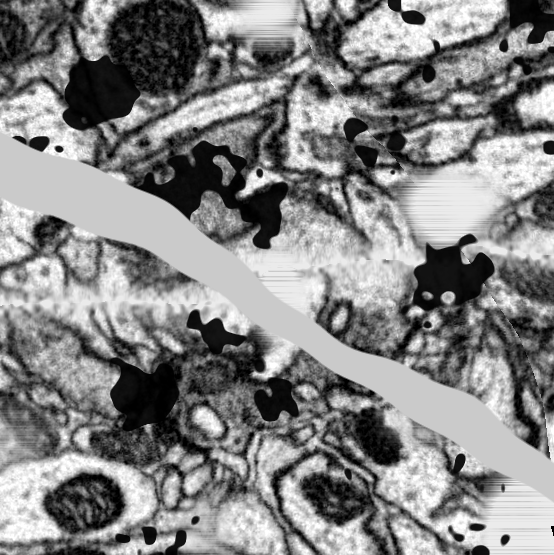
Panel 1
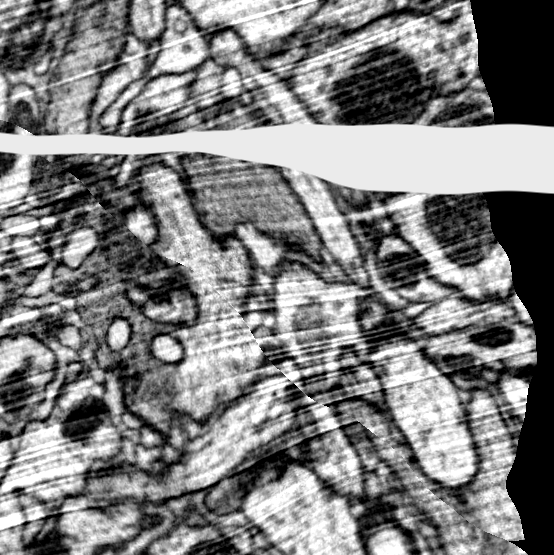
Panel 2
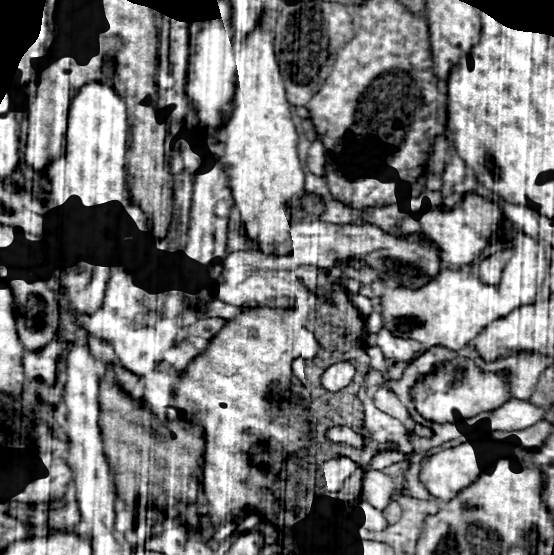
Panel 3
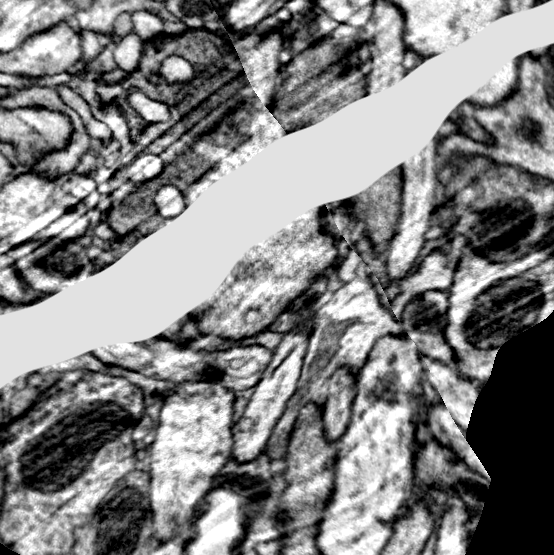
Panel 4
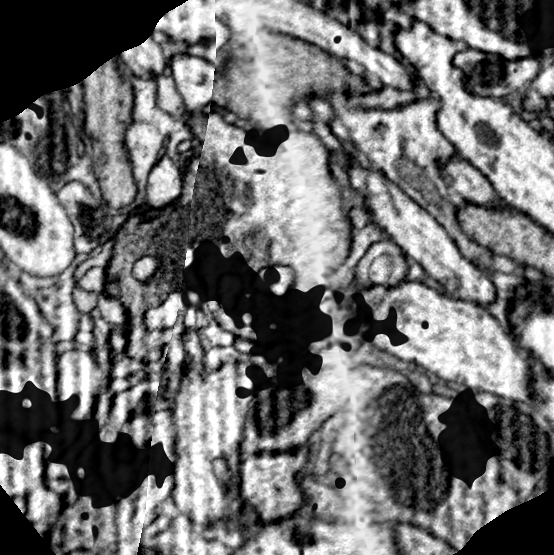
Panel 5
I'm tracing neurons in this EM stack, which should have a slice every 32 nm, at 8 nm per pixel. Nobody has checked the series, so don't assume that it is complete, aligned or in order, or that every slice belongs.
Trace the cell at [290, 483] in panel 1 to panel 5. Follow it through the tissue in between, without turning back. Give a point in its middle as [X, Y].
[141, 429]

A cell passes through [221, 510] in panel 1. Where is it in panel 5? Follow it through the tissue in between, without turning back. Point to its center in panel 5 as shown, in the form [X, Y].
[79, 385]

